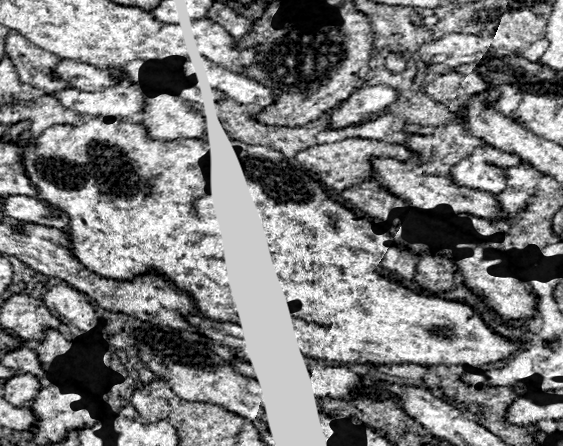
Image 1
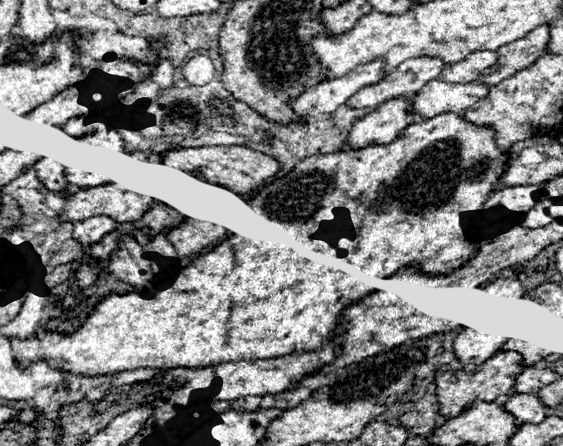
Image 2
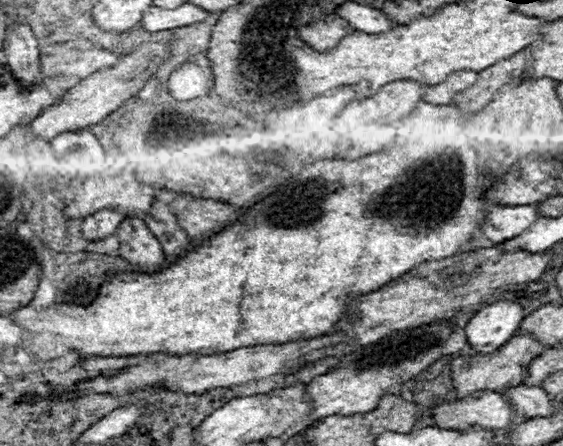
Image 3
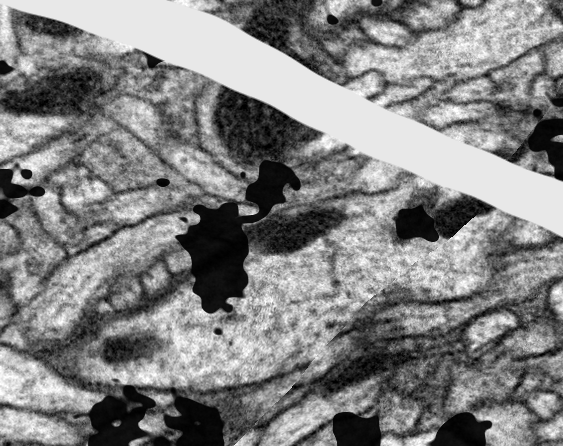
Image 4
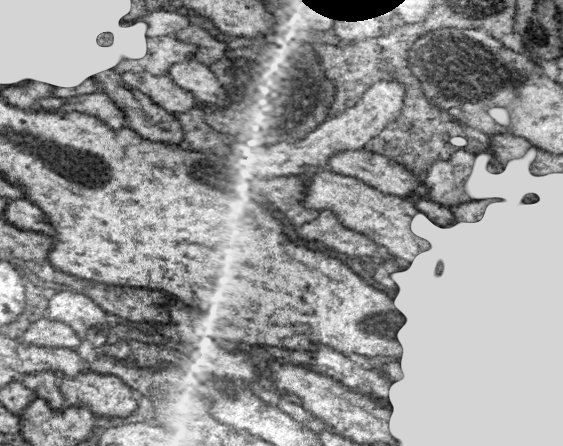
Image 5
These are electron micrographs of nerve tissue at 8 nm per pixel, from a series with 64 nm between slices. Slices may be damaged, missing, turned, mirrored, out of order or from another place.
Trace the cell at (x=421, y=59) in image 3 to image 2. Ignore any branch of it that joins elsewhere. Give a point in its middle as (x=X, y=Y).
(x=484, y=14)

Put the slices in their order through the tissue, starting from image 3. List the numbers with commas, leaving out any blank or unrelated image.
3, 2, 1, 4, 5

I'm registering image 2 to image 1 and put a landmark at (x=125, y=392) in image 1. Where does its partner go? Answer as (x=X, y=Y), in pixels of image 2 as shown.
(x=417, y=425)

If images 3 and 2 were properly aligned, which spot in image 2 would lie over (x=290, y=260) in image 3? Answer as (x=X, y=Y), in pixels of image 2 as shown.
(x=280, y=266)

